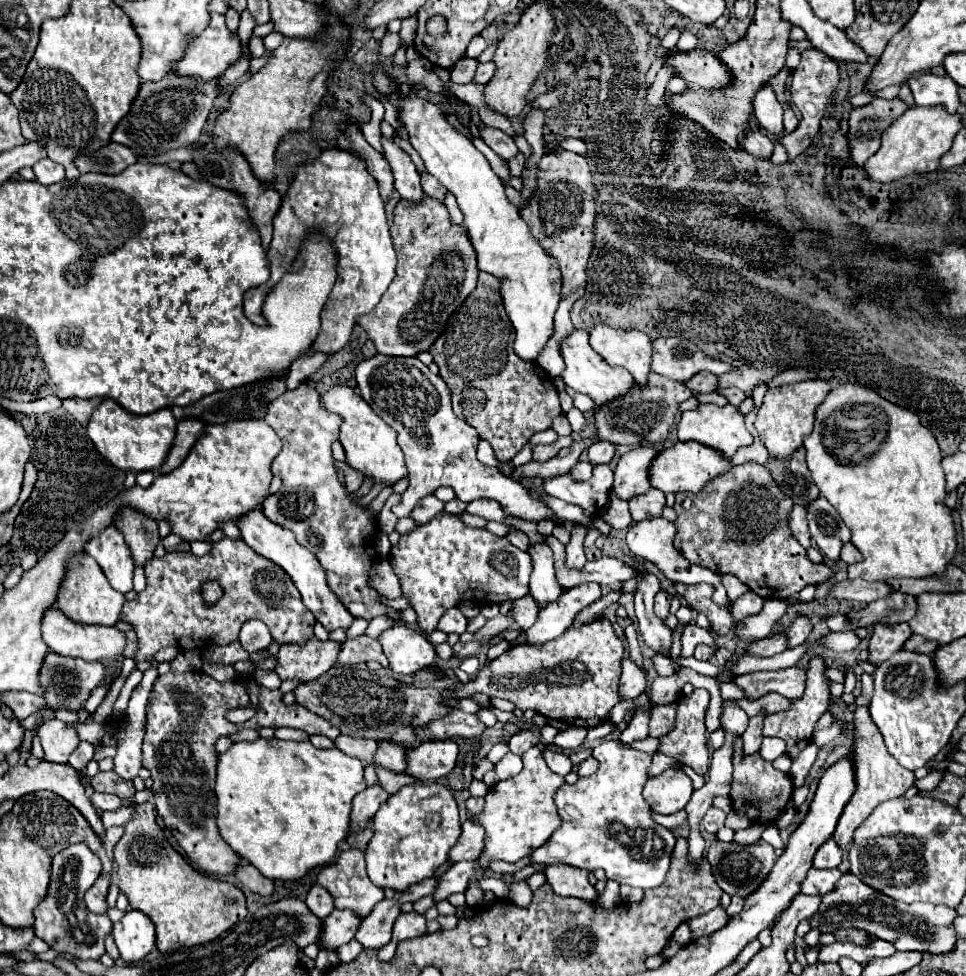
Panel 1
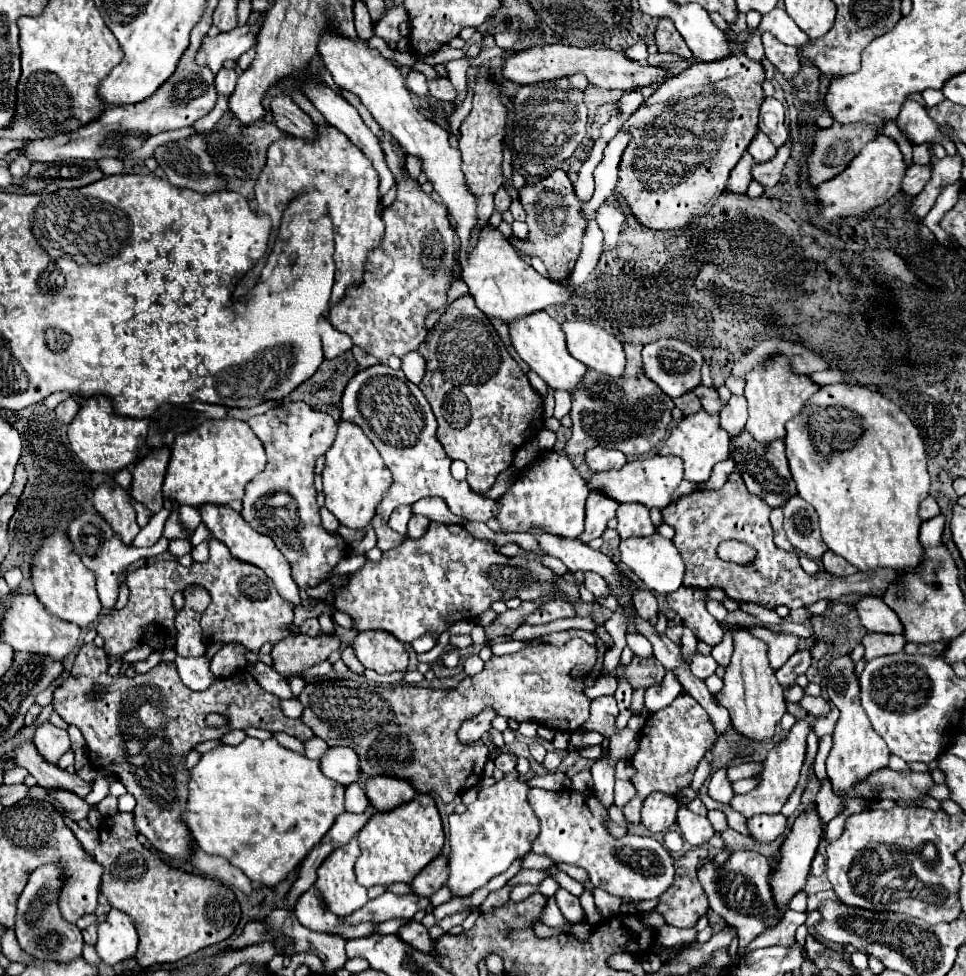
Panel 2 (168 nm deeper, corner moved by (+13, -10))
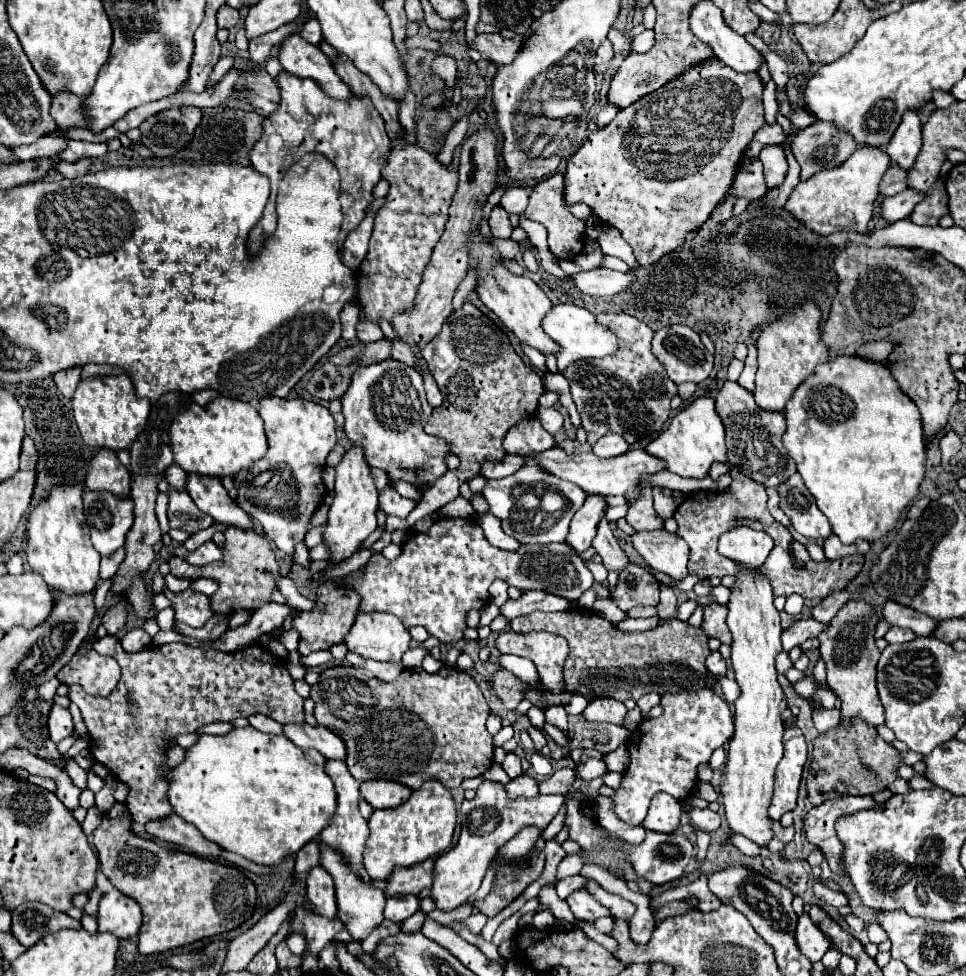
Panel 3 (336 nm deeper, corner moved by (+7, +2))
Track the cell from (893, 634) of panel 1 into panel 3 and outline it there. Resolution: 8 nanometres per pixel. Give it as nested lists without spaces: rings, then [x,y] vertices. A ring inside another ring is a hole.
[[[892,627],[892,629],[884,635],[884,639],[886,639],[888,643],[906,643],[906,641],[912,641],[914,637],[916,637],[914,631],[900,629],[900,627]]]

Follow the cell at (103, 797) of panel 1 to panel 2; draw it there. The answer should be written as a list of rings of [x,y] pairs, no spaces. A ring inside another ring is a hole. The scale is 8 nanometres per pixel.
[[[50,791],[56,795],[56,799],[66,807],[66,813],[70,815],[70,819],[74,821],[82,821],[90,815],[90,811],[94,809],[92,805],[88,805],[84,799],[80,799],[78,795],[70,793],[70,791]]]

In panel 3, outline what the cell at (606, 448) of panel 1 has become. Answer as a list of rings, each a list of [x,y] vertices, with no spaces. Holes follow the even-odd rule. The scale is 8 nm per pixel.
[[[610,433],[610,435],[604,435],[598,439],[598,443],[592,447],[594,453],[598,457],[618,457],[622,453],[628,451],[628,443],[624,441],[624,437],[616,435],[616,433]]]

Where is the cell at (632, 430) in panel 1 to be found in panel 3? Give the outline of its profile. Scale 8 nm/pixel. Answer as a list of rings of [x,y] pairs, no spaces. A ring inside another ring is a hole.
[[[598,313],[596,321],[616,333],[616,353],[602,359],[574,361],[562,375],[570,383],[572,399],[582,417],[582,427],[586,429],[590,445],[606,433],[618,433],[628,443],[636,443],[662,431],[662,425],[670,415],[670,399],[676,395],[676,383],[672,383],[650,351],[654,331],[648,325],[626,313]]]

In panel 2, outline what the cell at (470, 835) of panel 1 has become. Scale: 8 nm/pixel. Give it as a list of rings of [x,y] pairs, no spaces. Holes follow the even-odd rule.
[[[438,855],[434,861],[430,861],[430,865],[426,865],[426,869],[422,869],[422,873],[418,873],[418,877],[410,885],[418,895],[430,897],[446,883],[446,877],[448,877],[448,857]]]

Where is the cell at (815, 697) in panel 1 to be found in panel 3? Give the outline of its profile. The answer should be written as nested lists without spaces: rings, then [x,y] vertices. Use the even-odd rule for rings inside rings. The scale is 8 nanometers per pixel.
[[[792,737],[784,743],[784,757],[776,769],[776,783],[774,783],[774,797],[768,809],[770,819],[780,821],[780,817],[796,807],[798,785],[802,779],[802,769],[806,763],[806,741],[804,737]]]

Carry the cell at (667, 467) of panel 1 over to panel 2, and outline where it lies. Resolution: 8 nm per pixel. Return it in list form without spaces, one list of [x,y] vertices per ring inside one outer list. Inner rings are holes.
[[[654,455],[648,459],[636,459],[636,461],[628,461],[622,469],[618,471],[608,471],[608,473],[596,473],[588,479],[588,485],[592,489],[598,489],[602,493],[606,493],[608,497],[616,499],[618,503],[642,503],[648,509],[658,507],[664,509],[676,487],[684,481],[684,467],[682,467],[682,459],[674,457],[674,455]]]

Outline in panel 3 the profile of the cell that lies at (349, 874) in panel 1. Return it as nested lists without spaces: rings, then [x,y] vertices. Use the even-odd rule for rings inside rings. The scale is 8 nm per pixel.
[[[326,761],[326,773],[328,777],[334,781],[334,789],[336,789],[336,795],[338,795],[338,807],[336,807],[336,813],[332,815],[332,821],[322,829],[320,833],[320,839],[324,843],[328,843],[332,849],[340,851],[350,867],[360,873],[360,867],[362,867],[362,851],[366,847],[366,839],[370,835],[368,831],[368,821],[362,819],[360,811],[358,811],[358,801],[360,801],[360,791],[358,791],[358,781],[348,773],[348,767],[344,761]]]

